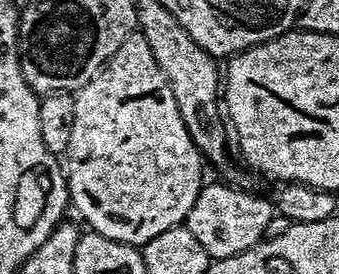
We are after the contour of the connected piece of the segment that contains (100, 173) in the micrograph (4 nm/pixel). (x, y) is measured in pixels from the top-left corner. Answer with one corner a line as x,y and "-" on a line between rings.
136,30
131,33
129,38
125,38
125,42
121,42
117,54
113,54
113,58
108,60
106,66
85,87
74,93
74,97
73,134
69,137
69,146
65,153
65,159
67,159
67,164
65,160
65,175
69,200
73,208
79,211
80,218
78,217
78,219
84,225
87,223
86,227
92,232
99,232
105,238
113,238
117,242
136,246
149,243
153,238
157,238
157,234
165,234
165,230
180,227
186,221
193,202
197,202
199,189
205,183
205,177
203,177
205,160
191,140
189,130
177,110
177,98
173,98
173,90
169,86
161,66
157,66
157,58
153,58
153,50
149,50
149,42
145,42
142,32

